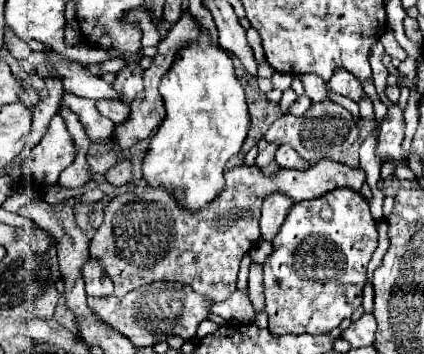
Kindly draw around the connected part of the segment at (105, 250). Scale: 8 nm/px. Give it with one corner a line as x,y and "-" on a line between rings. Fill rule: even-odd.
320,160
308,170
278,170
272,176
266,176
258,166
236,166
224,172
226,186
224,190
210,202
210,206
202,210
186,210
178,204
178,200
166,188
144,186
142,190
134,188
124,194
114,196
104,208
104,222
96,230
90,240
90,256
96,258
104,270
104,274
114,282
114,296
126,296
130,290
140,288
152,282
180,282
192,286
192,290
200,296
210,298
212,302
222,302
224,294
236,290
236,276
240,270
242,256
258,242
260,226
258,214
266,196
278,192
286,194
292,202
302,202
310,198
318,198
328,190
348,186
352,190
360,190
366,174
362,168
350,168
334,160

